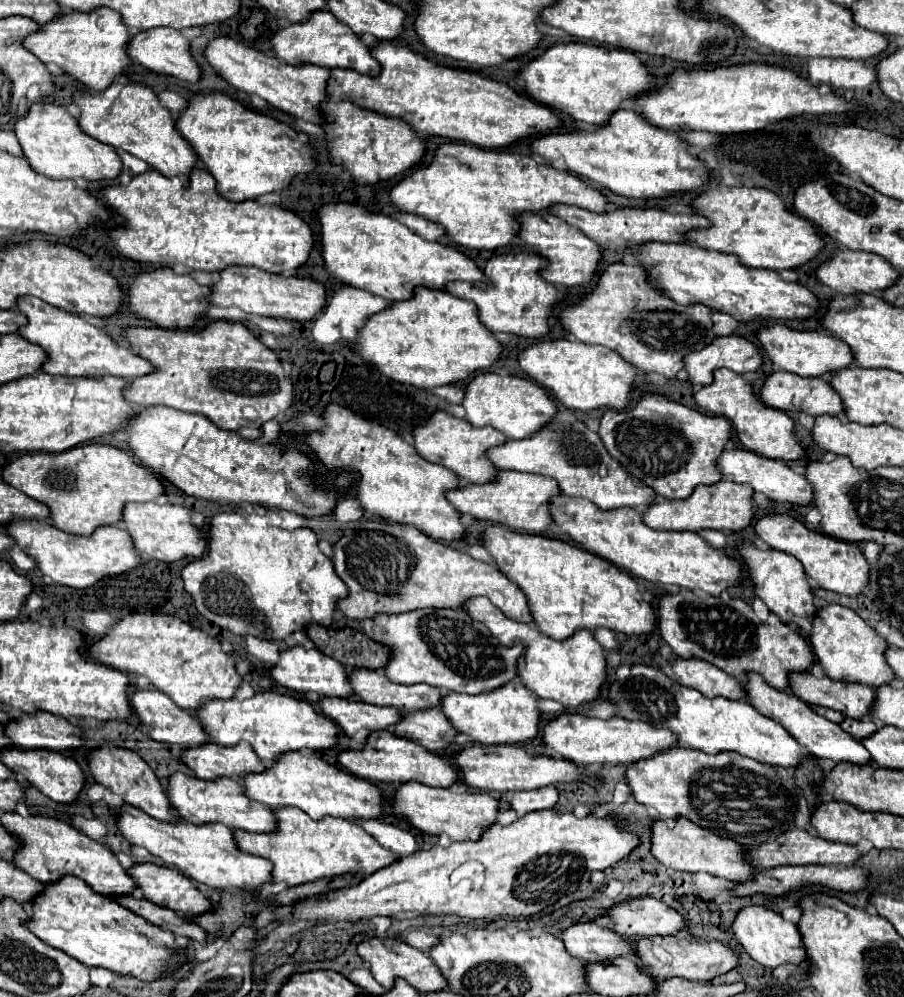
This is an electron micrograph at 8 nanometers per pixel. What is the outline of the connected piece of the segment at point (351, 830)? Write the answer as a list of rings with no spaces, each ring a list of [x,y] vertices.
[[[277,808],[273,810],[273,814],[277,818],[277,828],[273,832],[255,834],[247,830],[233,830],[233,838],[241,852],[261,856],[273,862],[273,870],[271,870],[273,882],[285,882],[287,886],[297,886],[303,882],[311,882],[315,878],[337,876],[355,870],[365,872],[367,876],[397,860],[393,852],[379,846],[353,820],[333,818],[333,816],[313,820],[299,808]]]

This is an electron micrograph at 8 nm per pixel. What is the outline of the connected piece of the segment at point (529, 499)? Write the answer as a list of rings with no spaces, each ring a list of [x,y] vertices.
[[[497,470],[497,476],[485,484],[459,484],[453,490],[445,492],[445,498],[463,514],[471,514],[477,520],[503,524],[519,532],[543,534],[549,528],[549,498],[557,496],[557,482],[547,476],[515,472],[515,470]]]

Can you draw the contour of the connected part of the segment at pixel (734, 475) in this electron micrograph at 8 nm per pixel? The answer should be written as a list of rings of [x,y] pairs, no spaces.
[[[733,448],[733,450],[723,450],[721,456],[715,462],[717,470],[723,474],[725,480],[731,482],[739,482],[739,484],[749,484],[755,492],[763,492],[769,500],[775,502],[789,502],[793,506],[801,506],[801,504],[811,504],[813,502],[813,488],[809,486],[809,482],[793,472],[785,462],[777,462],[771,458],[765,458],[761,454],[743,450],[743,448]]]

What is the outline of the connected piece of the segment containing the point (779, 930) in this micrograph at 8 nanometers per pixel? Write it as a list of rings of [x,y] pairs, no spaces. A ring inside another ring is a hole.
[[[745,906],[735,914],[733,920],[733,934],[737,938],[737,942],[745,948],[745,952],[759,962],[765,968],[777,968],[779,964],[785,962],[793,962],[793,964],[801,964],[805,960],[805,950],[801,944],[801,934],[797,930],[797,926],[793,922],[787,922],[781,914],[765,908],[765,906]]]

